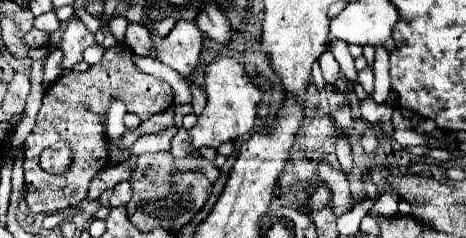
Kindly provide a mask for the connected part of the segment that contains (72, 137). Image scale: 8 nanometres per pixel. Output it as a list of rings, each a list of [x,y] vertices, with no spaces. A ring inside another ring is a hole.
[[[115,45],[105,49],[103,59],[97,65],[91,65],[85,73],[65,73],[61,75],[43,97],[43,105],[37,115],[37,123],[29,137],[25,139],[25,201],[33,213],[55,213],[77,205],[87,197],[89,181],[107,165],[107,141],[101,115],[107,113],[109,99],[119,97],[125,101],[127,111],[149,119],[155,113],[161,113],[173,103],[173,89],[167,81],[143,73],[133,63],[133,51],[127,45]],[[57,141],[71,141],[73,163],[65,173],[47,173],[39,169],[39,155],[43,149]]]

